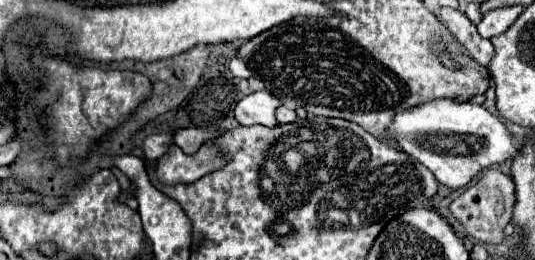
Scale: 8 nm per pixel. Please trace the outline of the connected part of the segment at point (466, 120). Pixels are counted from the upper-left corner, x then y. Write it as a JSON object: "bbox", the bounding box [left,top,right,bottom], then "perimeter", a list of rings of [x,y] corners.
{"bbox":[388,98,518,190],"perimeter":[[[450,98],[422,102],[398,112],[392,118],[388,136],[396,140],[396,146],[400,150],[404,148],[406,154],[428,166],[440,184],[452,190],[458,190],[472,182],[484,168],[512,160],[518,154],[510,132],[496,116],[478,104],[454,102]]]}

